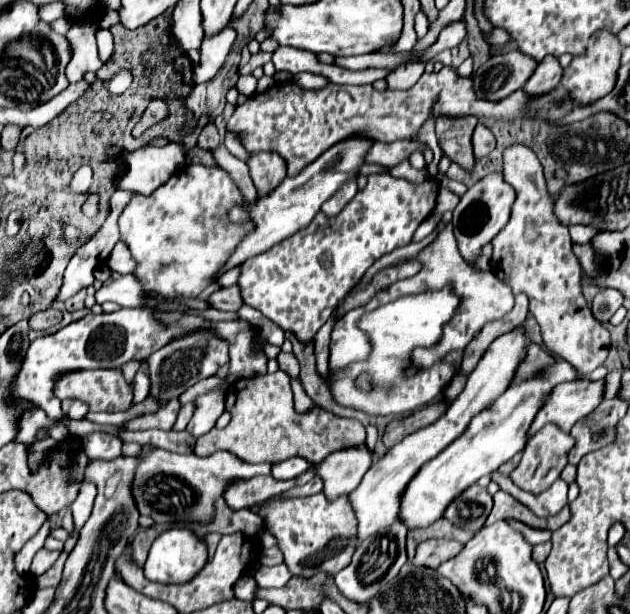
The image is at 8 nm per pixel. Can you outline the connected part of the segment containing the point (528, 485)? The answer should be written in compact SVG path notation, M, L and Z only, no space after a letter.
M545 425L541 431L537 431L533 437L529 437L521 461L519 461L517 467L509 473L511 481L513 481L517 487L521 487L523 491L529 491L529 493L533 493L533 495L539 495L539 493L547 491L547 487L551 487L551 483L559 479L563 467L567 465L567 453L571 451L573 445L575 445L575 439L573 439L569 433L561 431L561 429L555 427L555 425Z

